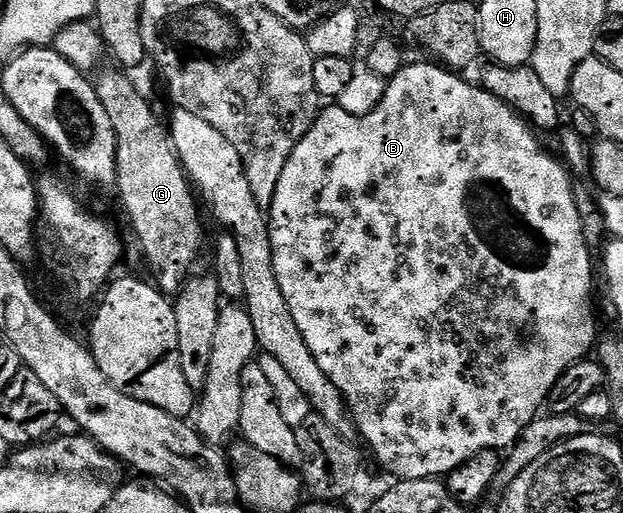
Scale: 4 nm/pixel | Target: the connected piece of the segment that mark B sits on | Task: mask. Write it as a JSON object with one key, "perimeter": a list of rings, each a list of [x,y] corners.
{"perimeter":[[[407,63],[407,64],[404,64],[404,67],[403,67],[403,70],[402,70],[402,71],[400,71],[400,72],[399,72],[399,74],[397,74],[397,75],[396,75],[396,77],[392,77],[392,78],[390,78],[390,80],[388,80],[388,81],[387,81],[387,90],[386,90],[386,91],[385,91],[385,95],[384,95],[384,96],[383,96],[383,98],[382,98],[382,99],[381,99],[381,103],[377,103],[377,107],[376,107],[376,108],[375,108],[375,109],[374,109],[374,110],[373,110],[373,111],[369,111],[369,115],[365,115],[365,116],[364,116],[364,117],[358,117],[358,116],[357,116],[357,115],[349,115],[349,113],[348,113],[348,112],[347,112],[347,111],[345,111],[345,110],[344,110],[344,109],[342,109],[342,108],[341,108],[341,106],[339,106],[339,104],[337,104],[337,103],[331,103],[331,104],[328,104],[328,105],[331,105],[331,106],[329,106],[329,107],[328,107],[328,109],[326,109],[326,107],[323,107],[323,108],[320,108],[320,109],[319,109],[319,110],[318,110],[318,113],[317,113],[317,116],[316,116],[316,118],[315,118],[315,120],[314,120],[314,121],[312,121],[312,122],[311,122],[311,126],[310,126],[310,127],[309,127],[309,131],[308,131],[308,132],[307,132],[307,134],[306,134],[306,135],[304,135],[304,136],[303,136],[303,138],[302,138],[302,139],[301,139],[301,143],[297,143],[297,147],[293,147],[293,155],[289,155],[289,163],[285,163],[285,171],[281,171],[281,180],[279,180],[279,182],[277,182],[277,191],[273,191],[273,199],[272,199],[272,200],[271,200],[271,207],[270,207],[270,210],[269,210],[269,224],[270,224],[270,226],[271,226],[271,242],[272,242],[272,243],[273,243],[273,271],[277,271],[277,283],[281,283],[281,295],[285,295],[285,303],[289,303],[289,311],[290,311],[290,312],[291,312],[291,313],[292,313],[292,315],[293,315],[293,323],[297,323],[297,327],[298,327],[298,328],[299,328],[299,329],[300,329],[300,331],[301,331],[301,335],[305,335],[305,343],[309,343],[309,351],[313,351],[313,359],[317,359],[317,364],[318,364],[318,366],[320,366],[320,367],[321,367],[321,371],[325,371],[325,375],[327,375],[327,376],[328,376],[328,377],[329,377],[329,379],[330,379],[330,380],[331,380],[331,381],[332,381],[332,382],[333,382],[333,383],[334,383],[334,385],[335,385],[335,386],[336,386],[336,387],[337,387],[337,391],[339,391],[339,392],[340,392],[340,394],[341,394],[341,396],[342,396],[342,397],[343,397],[343,400],[344,400],[344,401],[346,401],[346,402],[347,402],[347,411],[348,411],[348,413],[350,413],[350,415],[351,415],[351,419],[352,419],[352,421],[354,421],[354,423],[355,423],[355,431],[356,431],[356,434],[358,434],[358,436],[359,436],[359,437],[360,437],[360,438],[361,438],[361,437],[362,437],[362,436],[363,436],[363,441],[364,441],[364,443],[365,443],[365,444],[367,444],[367,445],[368,445],[368,447],[369,447],[369,448],[371,448],[371,453],[372,453],[372,455],[373,455],[373,456],[375,456],[375,457],[376,457],[376,459],[377,459],[377,460],[379,460],[379,461],[380,461],[380,463],[381,463],[381,464],[383,464],[383,469],[384,469],[384,471],[385,471],[385,472],[387,472],[387,473],[392,473],[392,475],[393,475],[393,476],[392,476],[392,478],[395,478],[395,479],[402,479],[402,480],[405,480],[405,481],[412,481],[412,480],[413,480],[413,479],[425,479],[425,478],[426,478],[426,477],[429,477],[429,478],[432,478],[432,479],[443,479],[443,478],[446,478],[446,476],[447,476],[447,474],[449,474],[449,473],[452,473],[452,472],[453,472],[453,470],[455,470],[455,469],[456,469],[456,467],[457,467],[457,466],[459,466],[459,465],[460,465],[460,464],[461,464],[461,463],[465,463],[465,462],[466,462],[466,461],[467,461],[467,460],[469,460],[469,458],[470,458],[470,457],[471,457],[471,456],[473,456],[473,454],[475,454],[475,453],[480,453],[480,452],[481,452],[481,451],[485,451],[485,450],[486,450],[486,449],[493,449],[493,450],[496,450],[496,451],[506,451],[506,450],[508,450],[508,449],[510,449],[510,448],[511,448],[511,446],[512,446],[512,445],[514,445],[514,443],[515,443],[515,440],[516,440],[516,439],[517,439],[517,438],[519,438],[519,436],[520,436],[520,435],[521,435],[521,431],[525,431],[525,427],[529,427],[529,423],[530,423],[530,422],[531,422],[531,421],[534,421],[534,420],[535,420],[535,418],[536,418],[536,417],[538,417],[538,416],[540,416],[540,413],[541,413],[541,410],[542,410],[542,409],[539,409],[539,408],[541,408],[541,407],[542,407],[542,405],[543,405],[543,408],[544,408],[544,405],[545,405],[545,402],[546,402],[546,401],[547,401],[547,400],[548,400],[548,398],[550,398],[550,395],[551,395],[551,388],[552,388],[552,387],[553,387],[553,383],[557,383],[557,379],[561,379],[561,375],[562,375],[562,374],[563,374],[563,372],[565,372],[565,371],[566,371],[566,370],[567,370],[567,368],[569,368],[569,366],[571,366],[571,365],[572,365],[572,364],[573,364],[573,363],[577,363],[577,362],[578,362],[578,361],[581,361],[581,360],[584,360],[584,358],[586,358],[586,357],[587,357],[587,356],[588,356],[588,354],[590,354],[590,353],[587,353],[587,352],[589,352],[589,351],[590,351],[590,349],[591,349],[591,352],[592,352],[592,350],[594,350],[594,349],[595,349],[595,348],[596,348],[596,345],[597,345],[597,332],[596,332],[596,333],[595,333],[595,309],[594,309],[594,307],[593,307],[593,306],[591,306],[591,255],[593,255],[593,249],[592,249],[592,248],[591,248],[591,247],[590,247],[590,246],[588,246],[588,245],[587,245],[587,243],[586,243],[586,241],[585,241],[585,237],[584,237],[584,235],[582,235],[582,221],[581,221],[581,215],[579,215],[579,214],[578,214],[578,211],[577,211],[577,204],[576,204],[576,203],[575,203],[575,202],[574,202],[574,199],[575,199],[575,188],[576,188],[576,186],[575,186],[575,185],[574,185],[574,184],[573,184],[573,182],[572,182],[572,183],[571,183],[571,180],[573,180],[573,177],[572,177],[572,174],[571,174],[571,173],[570,173],[570,172],[569,172],[569,170],[568,170],[568,168],[567,168],[567,166],[566,166],[566,164],[564,164],[564,162],[563,162],[563,161],[562,161],[562,160],[560,160],[560,158],[559,158],[559,157],[558,157],[558,156],[555,156],[555,157],[556,157],[556,158],[555,158],[555,157],[550,157],[550,155],[549,155],[549,154],[547,154],[547,153],[546,153],[546,151],[545,151],[545,150],[543,150],[543,149],[542,149],[542,147],[541,147],[541,146],[539,146],[539,141],[538,141],[538,139],[537,139],[537,138],[535,138],[535,137],[534,137],[534,135],[535,135],[535,136],[536,136],[536,134],[535,134],[535,133],[534,133],[534,132],[533,132],[533,129],[532,129],[532,126],[530,126],[530,125],[528,125],[528,124],[527,124],[527,122],[526,122],[526,121],[524,121],[524,120],[523,120],[523,118],[522,118],[522,117],[520,117],[520,116],[519,116],[519,114],[517,114],[517,113],[514,113],[514,111],[512,111],[512,109],[510,109],[510,107],[508,107],[508,105],[506,105],[506,104],[505,104],[505,103],[501,103],[501,102],[500,102],[500,101],[498,101],[498,100],[497,100],[497,99],[496,99],[496,97],[494,97],[494,96],[493,96],[493,95],[489,95],[489,94],[488,94],[488,93],[486,93],[486,92],[485,92],[485,90],[484,90],[484,89],[483,89],[483,88],[481,88],[481,87],[480,87],[480,86],[479,86],[479,85],[478,85],[478,84],[475,84],[475,83],[472,83],[472,85],[470,85],[470,83],[469,83],[469,82],[467,82],[467,81],[462,81],[462,79],[461,79],[461,78],[459,78],[459,77],[462,77],[462,76],[460,76],[460,74],[459,74],[459,73],[458,73],[458,72],[455,72],[455,71],[452,71],[452,70],[450,70],[450,69],[448,69],[448,68],[446,68],[446,67],[440,67],[440,66],[439,66],[439,65],[438,65],[438,64],[435,64],[435,63],[430,63],[430,64],[431,64],[431,65],[411,65],[411,63]]]}

